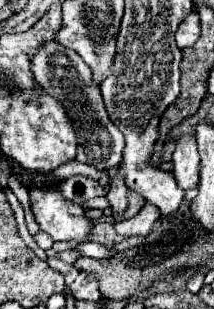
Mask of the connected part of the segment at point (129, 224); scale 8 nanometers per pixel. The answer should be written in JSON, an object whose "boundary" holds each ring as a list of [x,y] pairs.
{"boundary":[[[147,202],[137,216],[119,222],[119,236],[123,236],[123,238],[147,236],[151,232],[151,228],[153,228],[157,218],[159,218],[159,208]]]}

